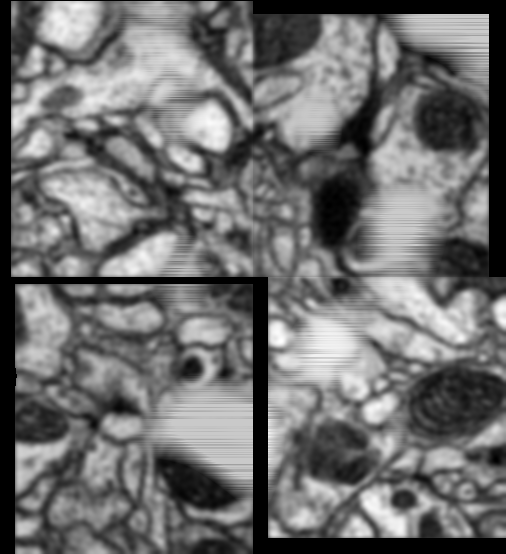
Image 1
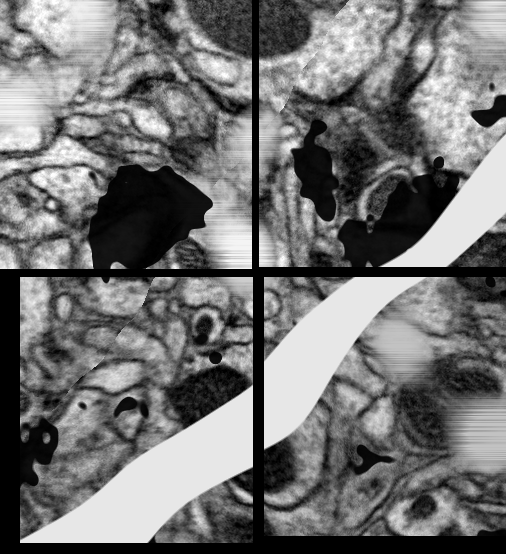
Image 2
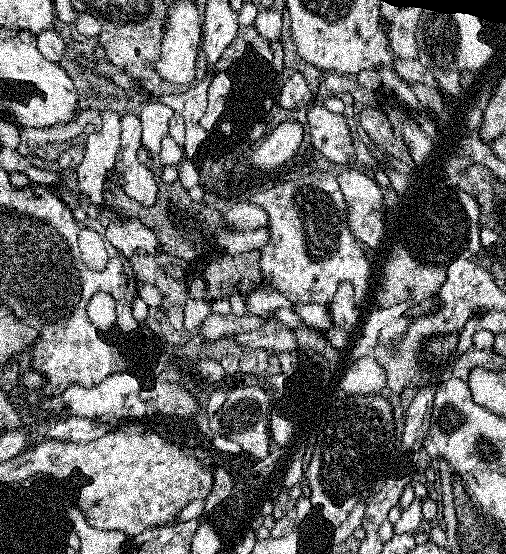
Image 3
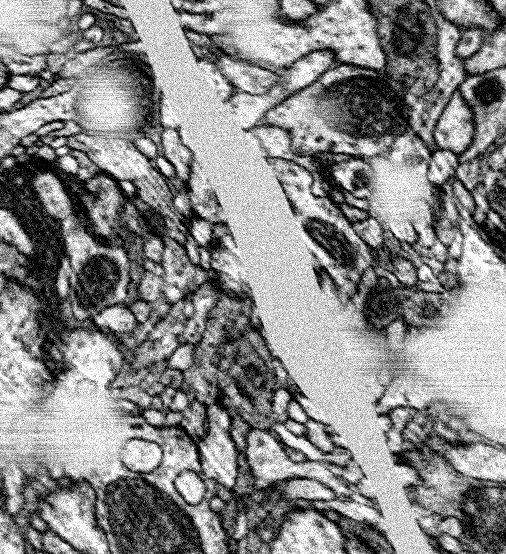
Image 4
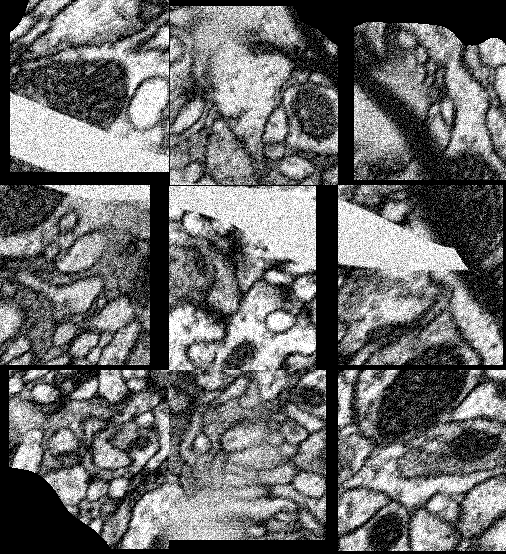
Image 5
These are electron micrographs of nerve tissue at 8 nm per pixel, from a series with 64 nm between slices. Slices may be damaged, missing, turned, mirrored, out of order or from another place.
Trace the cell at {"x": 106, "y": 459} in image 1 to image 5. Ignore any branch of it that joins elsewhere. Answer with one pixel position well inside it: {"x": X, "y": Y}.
{"x": 379, "y": 546}

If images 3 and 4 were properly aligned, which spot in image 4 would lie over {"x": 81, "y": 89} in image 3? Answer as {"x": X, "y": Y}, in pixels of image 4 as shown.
{"x": 335, "y": 520}

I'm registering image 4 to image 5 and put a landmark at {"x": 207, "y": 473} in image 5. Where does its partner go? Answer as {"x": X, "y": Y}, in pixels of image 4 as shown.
{"x": 450, "y": 265}

